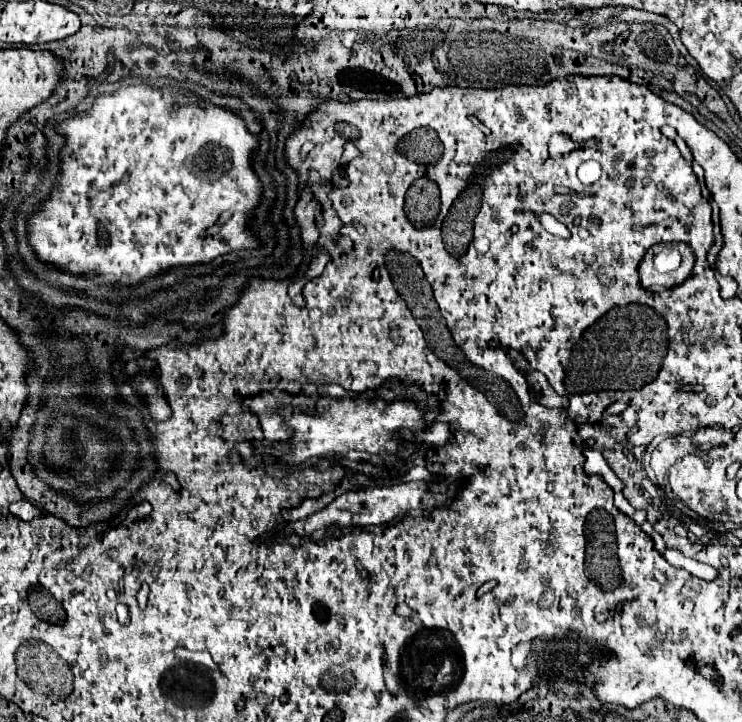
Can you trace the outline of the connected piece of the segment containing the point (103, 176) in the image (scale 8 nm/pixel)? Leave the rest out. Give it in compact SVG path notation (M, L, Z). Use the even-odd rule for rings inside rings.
M121 86L113 94L101 96L95 100L93 108L87 114L79 114L71 120L65 120L61 126L57 126L61 134L67 138L67 146L63 152L63 164L61 164L61 176L57 178L57 186L47 202L41 204L41 208L29 216L29 244L35 248L39 260L51 262L59 266L61 270L77 272L77 274L97 274L97 280L101 284L137 284L143 278L155 276L161 270L167 270L171 266L187 266L197 262L211 262L219 254L227 254L231 250L239 248L257 248L257 240L253 240L247 234L247 220L251 218L253 208L259 202L261 196L261 182L253 174L249 164L249 154L257 148L257 136L249 134L243 120L225 110L211 104L201 106L171 106L165 102L163 92L149 88L149 86ZM227 210L227 222L217 230L211 230L217 224L217 218L221 218Z

